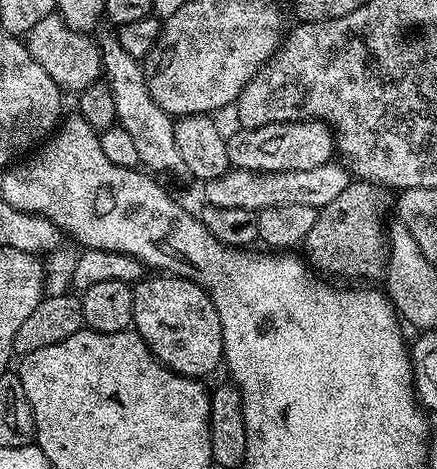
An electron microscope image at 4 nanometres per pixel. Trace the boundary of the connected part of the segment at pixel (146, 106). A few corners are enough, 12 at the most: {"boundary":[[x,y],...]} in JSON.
{"boundary":[[112,31],[99,36],[117,124],[153,174],[184,173],[174,117],[142,61]]}

